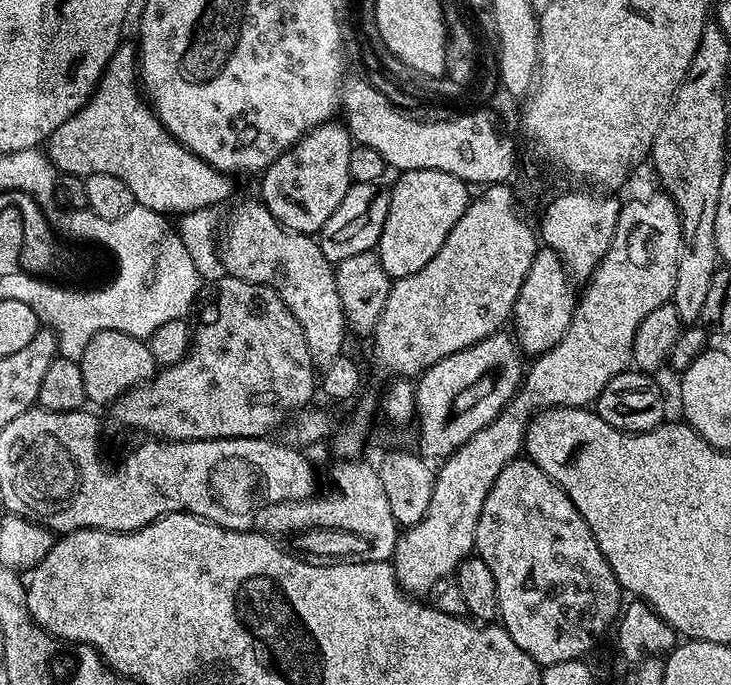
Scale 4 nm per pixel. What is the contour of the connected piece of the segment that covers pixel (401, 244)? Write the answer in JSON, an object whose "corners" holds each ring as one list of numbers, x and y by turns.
{"corners":[[410,170,395,177,396,185,390,188,390,210,386,226,382,226,378,255,382,268,393,281,403,276,418,274,446,242,446,234,454,230,458,218,466,214,470,203,469,185,442,170]]}

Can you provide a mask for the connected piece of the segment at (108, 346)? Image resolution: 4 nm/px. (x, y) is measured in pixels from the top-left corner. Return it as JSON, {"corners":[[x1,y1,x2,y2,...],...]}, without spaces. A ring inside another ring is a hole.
{"corners":[[102,330,94,334,78,363,82,370,82,382,86,385,88,400,105,406,111,405,131,388,145,384,158,371,157,362,150,354,147,343,118,330]]}

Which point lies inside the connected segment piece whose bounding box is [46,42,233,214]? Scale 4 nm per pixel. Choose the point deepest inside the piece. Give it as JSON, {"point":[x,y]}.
{"point":[116,132]}

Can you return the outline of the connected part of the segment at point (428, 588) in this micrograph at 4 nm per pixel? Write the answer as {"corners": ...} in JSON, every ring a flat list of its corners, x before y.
{"corners":[[656,190,653,196,648,196,645,200,632,200,629,204,625,203,618,214,618,226,616,233,612,239,610,250,606,250,606,254,602,258,602,262,594,270,592,279,587,281,588,288,579,297,576,312,572,316,570,326,566,330,564,337,558,343,542,355,535,357,531,361,532,369,523,373,520,387,517,388,515,396,498,414,498,418,494,418,494,422,490,422,490,426,482,426,482,430,478,430,478,434,474,434,474,438,470,438,458,449,443,461,441,468,435,469,436,481,434,482,434,494,430,497,430,510,426,510,426,514,422,518,422,522,418,522,413,528,405,528,396,537,396,549,390,561,392,568,396,571,396,580,401,588,409,594,420,594,416,592,431,593,432,589,440,583,441,580,449,579,455,573,456,568,464,561,466,556,473,555,476,547,476,531,478,530,479,515,482,514,482,506,486,503,487,495,490,494,491,487,494,486,495,479,502,473,503,468,521,455,524,446,524,431,528,429,528,423,537,412,543,412,546,408,562,407,562,408,583,408,591,405,602,394,602,390,608,383,614,379,619,372,625,371,629,367,632,358,632,347,634,346,634,334,638,334,638,326,642,322,642,318,646,318,646,314,650,314,650,310,654,310,658,306,669,303,672,299,672,291,674,290,674,278,678,270,678,250,680,249,680,216,676,212,676,207,671,198,663,191]]}

